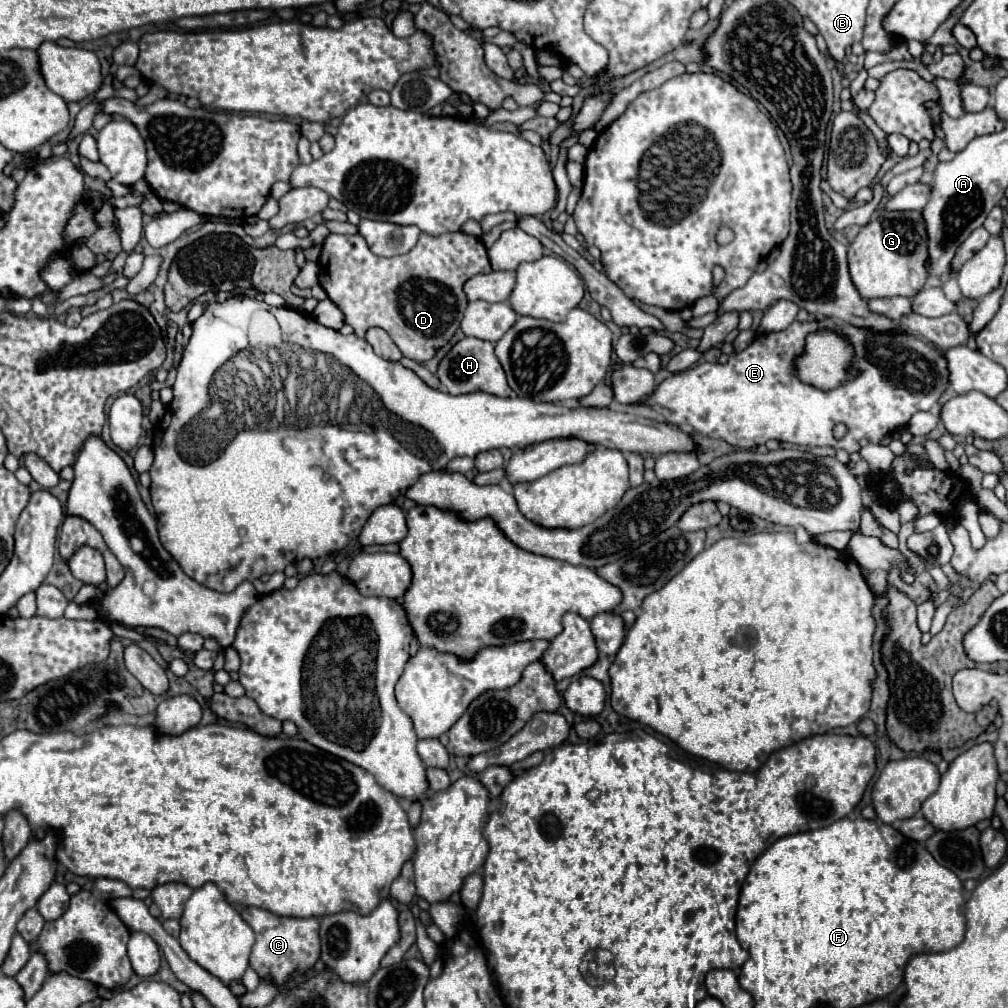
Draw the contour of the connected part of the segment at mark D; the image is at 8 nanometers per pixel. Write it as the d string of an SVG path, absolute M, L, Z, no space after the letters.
M461 231L441 237L421 233L409 253L389 259L373 255L361 235L331 233L319 255L319 283L343 311L345 323L355 329L355 335L363 337L369 327L383 327L399 351L417 363L429 361L451 341L467 307L463 283L489 269L481 239Z

